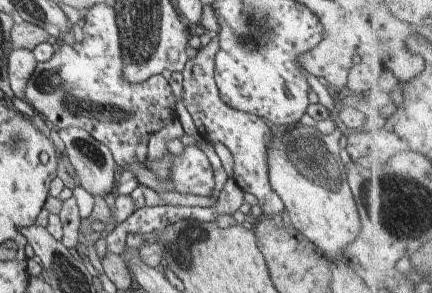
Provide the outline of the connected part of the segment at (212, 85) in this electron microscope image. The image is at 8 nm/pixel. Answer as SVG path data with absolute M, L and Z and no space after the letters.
M215 34L206 46L199 48L195 59L186 63L181 94L183 105L191 115L195 129L206 142L212 145L221 143L230 149L234 157L233 178L245 193L251 193L257 199L262 213L271 216L282 214L286 209L279 195L271 187L269 161L267 161L267 143L271 143L274 133L271 133L270 125L267 125L262 118L231 109L227 103L223 103L214 78L215 56L220 49L219 37Z

